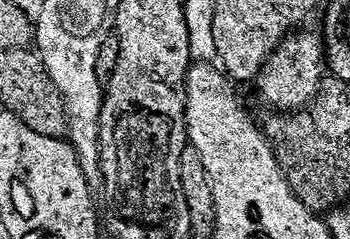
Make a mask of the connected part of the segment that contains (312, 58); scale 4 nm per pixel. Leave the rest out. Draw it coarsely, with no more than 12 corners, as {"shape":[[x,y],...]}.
{"shape":[[288,35],[257,85],[271,110],[315,100],[325,79],[323,41]]}

